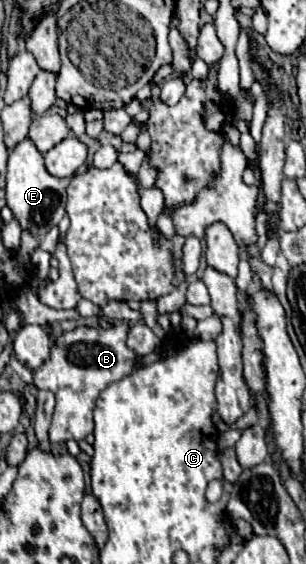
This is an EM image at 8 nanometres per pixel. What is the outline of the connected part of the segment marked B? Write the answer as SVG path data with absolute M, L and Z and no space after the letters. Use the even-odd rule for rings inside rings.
M117 321L109 329L77 327L57 337L51 347L49 361L35 371L37 389L49 389L55 393L57 405L53 413L53 423L49 427L49 441L53 447L63 445L67 439L85 439L93 433L93 409L99 393L115 381L131 375L139 369L139 355L127 347L129 325Z

